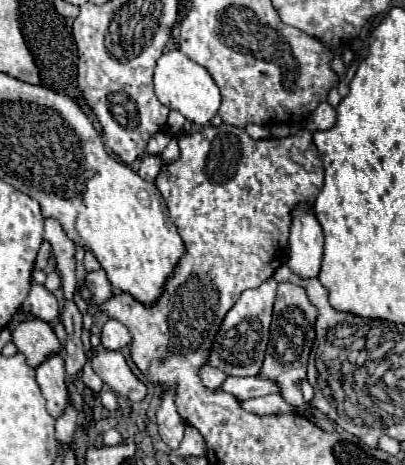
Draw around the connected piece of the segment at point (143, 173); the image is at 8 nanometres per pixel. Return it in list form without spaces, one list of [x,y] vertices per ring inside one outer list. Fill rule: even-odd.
[[[145,154],[145,156],[141,158],[141,164],[139,164],[139,172],[137,172],[137,174],[139,174],[143,180],[147,180],[147,182],[155,182],[161,166],[163,166],[163,162],[161,162],[159,156],[149,156],[149,154]]]

